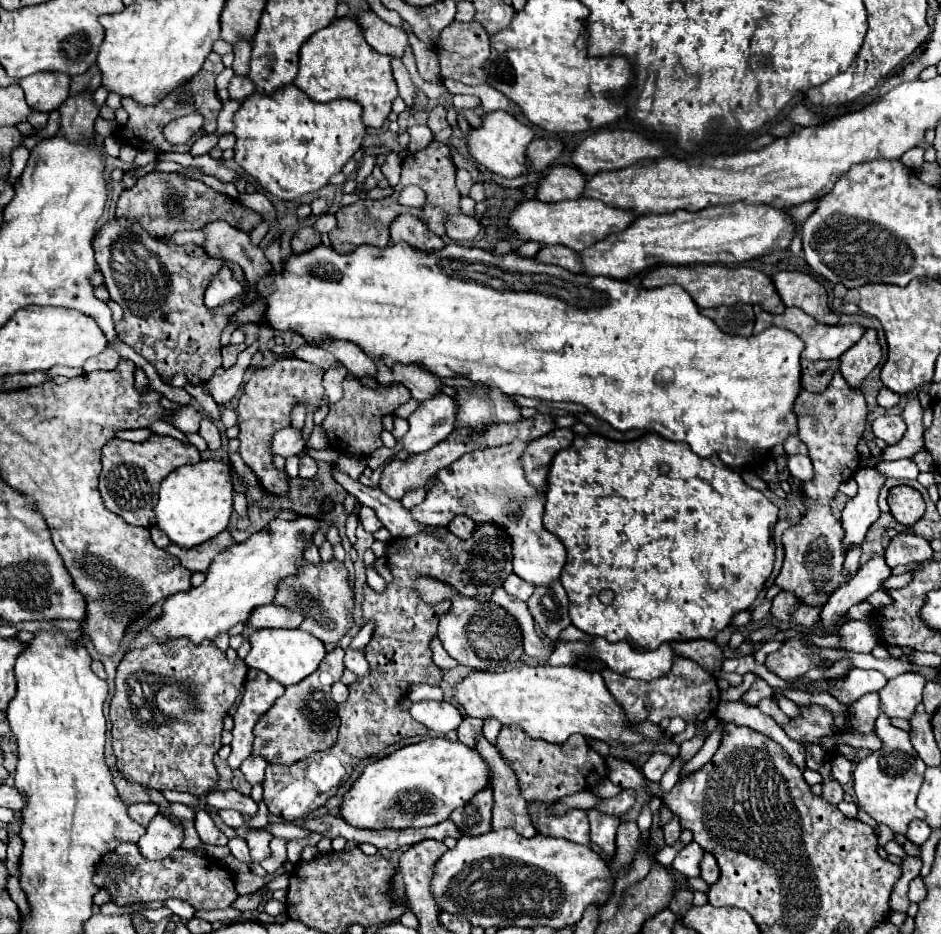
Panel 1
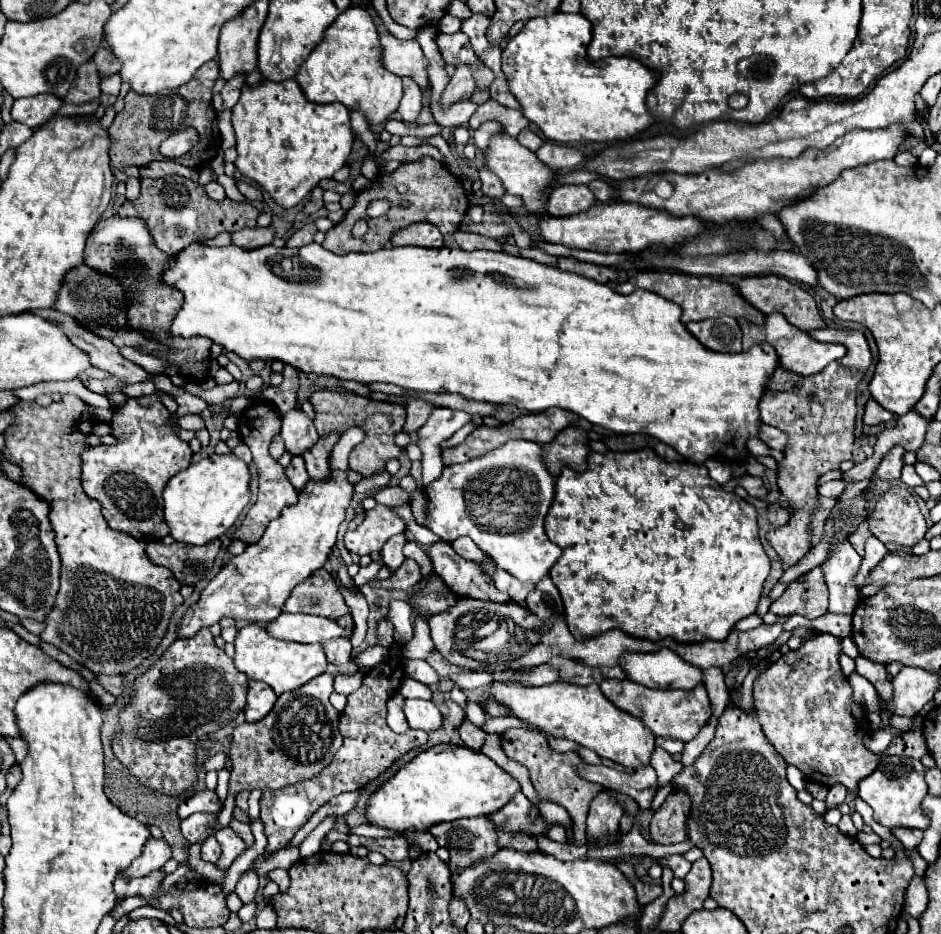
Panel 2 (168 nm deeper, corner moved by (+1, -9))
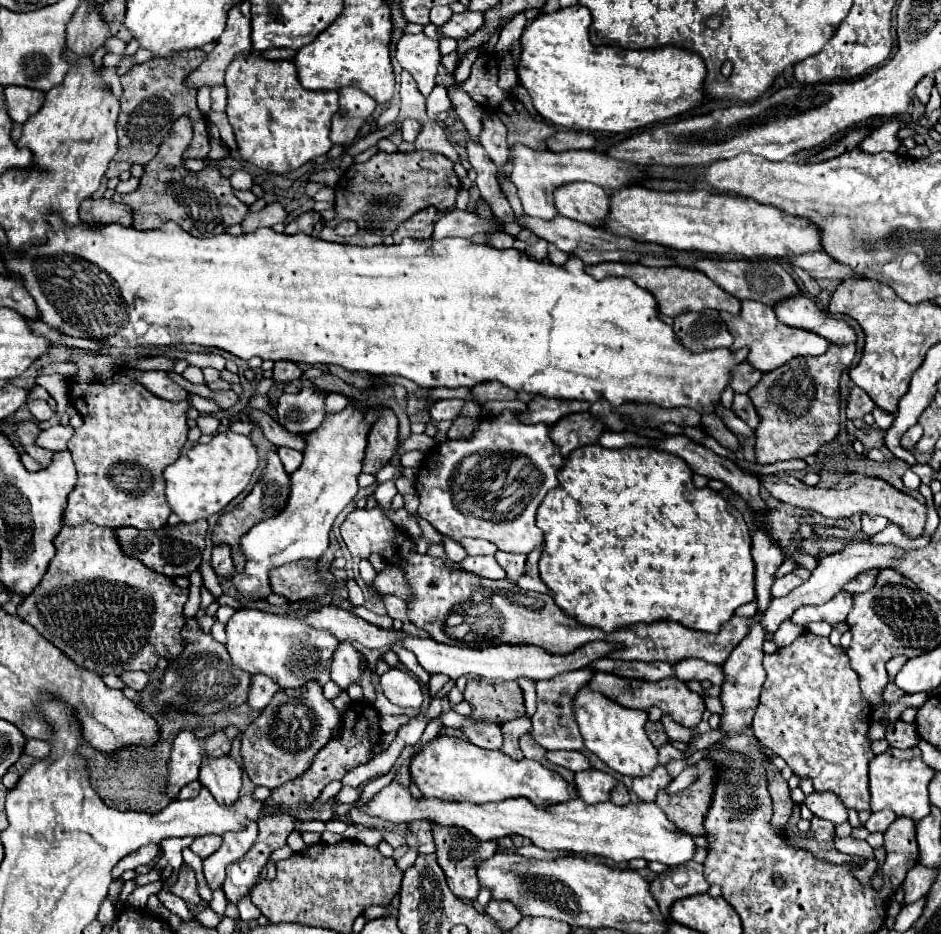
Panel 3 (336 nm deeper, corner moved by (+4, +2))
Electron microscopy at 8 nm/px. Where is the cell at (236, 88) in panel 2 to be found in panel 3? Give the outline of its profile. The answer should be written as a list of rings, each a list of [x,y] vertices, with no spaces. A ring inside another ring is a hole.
[[[218,85],[218,87],[212,87],[212,111],[224,111],[226,107],[226,87],[224,85]]]

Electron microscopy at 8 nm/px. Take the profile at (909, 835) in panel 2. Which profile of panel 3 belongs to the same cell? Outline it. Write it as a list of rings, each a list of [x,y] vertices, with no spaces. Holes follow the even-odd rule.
[[[890,809],[872,813],[870,819],[868,819],[868,823],[866,823],[866,829],[868,829],[870,833],[874,833],[874,831],[882,831],[882,833],[884,833],[896,817],[898,817],[898,815],[896,815],[894,811],[890,811]]]

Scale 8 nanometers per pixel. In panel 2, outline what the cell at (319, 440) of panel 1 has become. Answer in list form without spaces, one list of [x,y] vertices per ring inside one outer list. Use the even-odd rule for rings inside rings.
[[[293,456],[291,458],[291,464],[285,468],[285,474],[287,474],[289,482],[297,490],[303,490],[305,484],[309,482],[309,476],[307,476],[307,470],[305,470],[305,464],[303,464],[303,458],[301,456]]]

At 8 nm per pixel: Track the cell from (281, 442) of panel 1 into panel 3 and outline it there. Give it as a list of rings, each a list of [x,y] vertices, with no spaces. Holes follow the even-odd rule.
[[[302,389],[296,395],[288,395],[284,393],[278,399],[278,421],[282,427],[286,427],[292,433],[312,433],[314,429],[318,429],[324,421],[324,399],[320,399],[316,395],[316,389]]]

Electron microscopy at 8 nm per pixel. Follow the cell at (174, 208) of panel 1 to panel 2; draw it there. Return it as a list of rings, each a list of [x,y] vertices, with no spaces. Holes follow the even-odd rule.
[[[165,176],[157,180],[141,178],[141,196],[135,202],[125,202],[117,212],[119,216],[135,216],[145,220],[155,246],[169,256],[177,254],[191,242],[205,242],[221,232],[233,234],[241,228],[253,228],[257,226],[255,220],[259,216],[259,210],[247,202],[239,204],[225,198],[217,204],[207,196],[201,184],[183,176]]]

